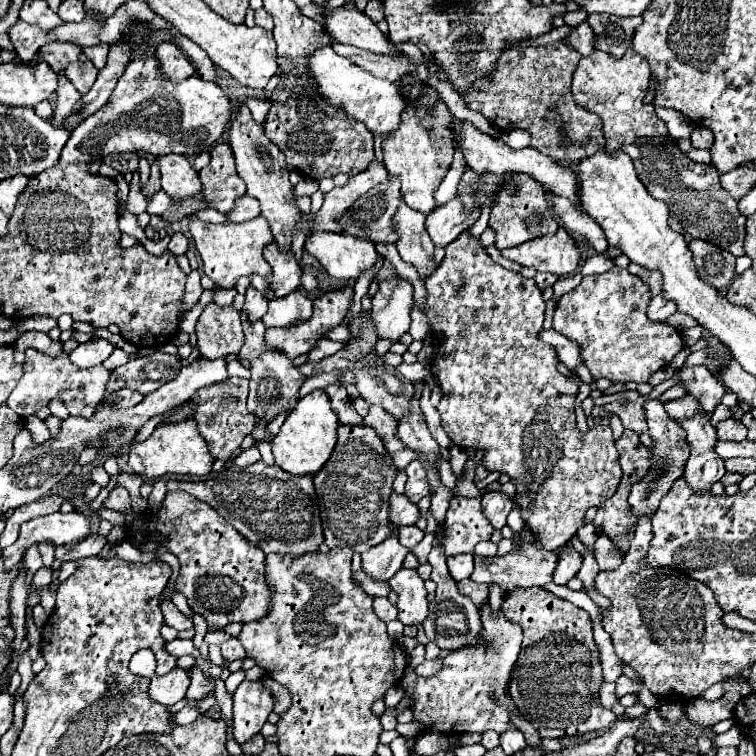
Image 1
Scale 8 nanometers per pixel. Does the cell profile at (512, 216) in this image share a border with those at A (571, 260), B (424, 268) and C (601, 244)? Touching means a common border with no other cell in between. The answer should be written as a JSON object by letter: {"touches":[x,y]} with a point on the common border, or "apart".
{"A":{"touches":[531,239]},"B":"apart","C":{"touches":[554,212]}}

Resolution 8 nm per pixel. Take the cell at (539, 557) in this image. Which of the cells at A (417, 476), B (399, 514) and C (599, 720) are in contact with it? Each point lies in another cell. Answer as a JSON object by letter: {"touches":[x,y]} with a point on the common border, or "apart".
{"A":"apart","B":"apart","C":{"touches":[523,587]}}

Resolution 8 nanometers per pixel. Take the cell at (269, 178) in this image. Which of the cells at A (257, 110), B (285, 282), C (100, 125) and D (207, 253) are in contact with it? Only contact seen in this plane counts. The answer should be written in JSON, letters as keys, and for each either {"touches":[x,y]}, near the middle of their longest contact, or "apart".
{"A":{"touches":[251,114]},"B":{"touches":[279,245]},"C":{"touches":[230,121]},"D":{"touches":[269,226]}}

